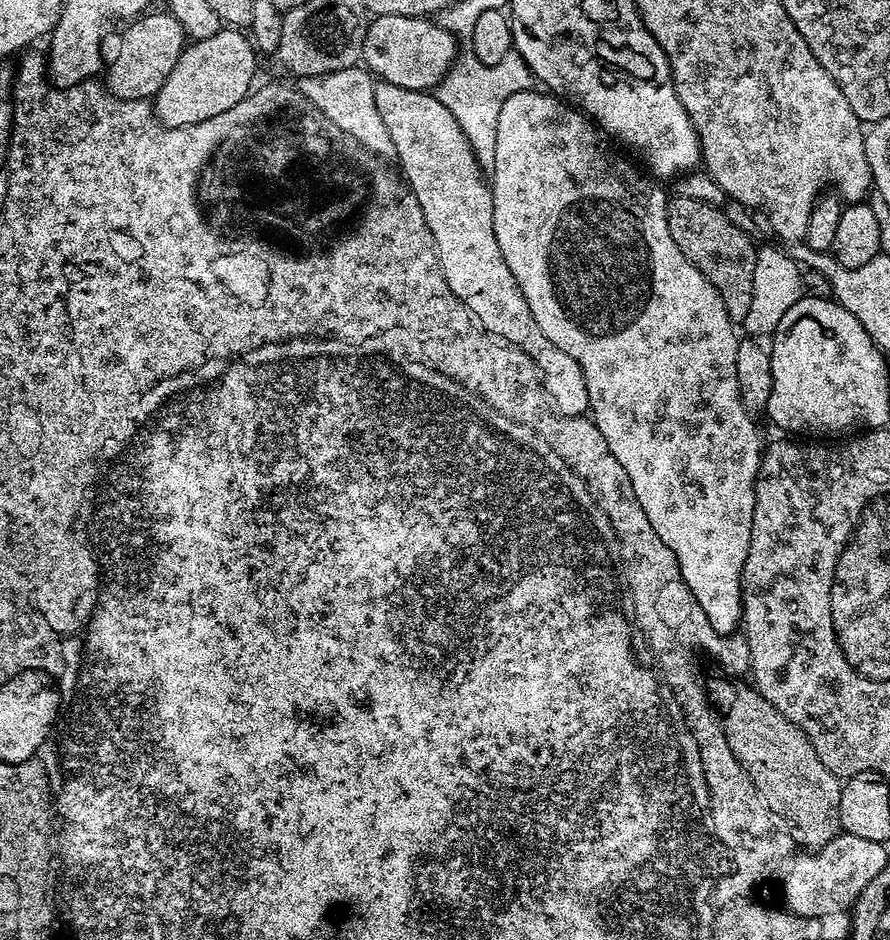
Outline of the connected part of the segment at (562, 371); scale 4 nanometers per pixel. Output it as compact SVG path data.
M383 82L377 83L374 90L374 103L378 105L378 114L382 114L382 122L386 122L390 142L394 142L396 147L395 159L400 160L399 171L407 187L414 194L418 206L422 206L426 226L430 226L430 234L436 243L440 269L450 290L454 290L456 297L471 310L472 315L480 321L480 325L490 335L499 336L507 344L517 344L536 363L536 369L540 371L544 381L544 391L548 393L549 400L561 416L585 415L589 407L586 378L582 366L574 362L570 354L558 350L558 346L554 346L554 342L550 342L550 338L542 334L538 322L534 322L534 314L530 314L530 306L526 306L526 298L514 274L510 274L510 266L506 266L506 258L502 258L498 238L494 238L494 202L489 181L485 177L484 180L480 177L481 166L471 150L466 134L459 128L450 110L442 105L431 91L406 90L402 86Z

